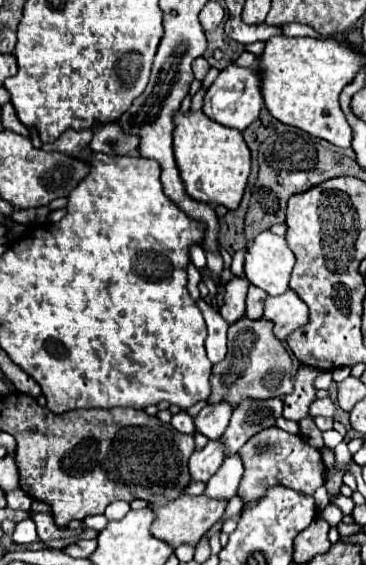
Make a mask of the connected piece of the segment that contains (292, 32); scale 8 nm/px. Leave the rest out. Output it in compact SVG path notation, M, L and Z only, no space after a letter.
M297 23L285 25L285 27L283 27L283 33L285 33L287 37L319 37L319 39L325 39L323 35L319 35L319 33L313 31L311 27L307 27L307 25L297 25Z

